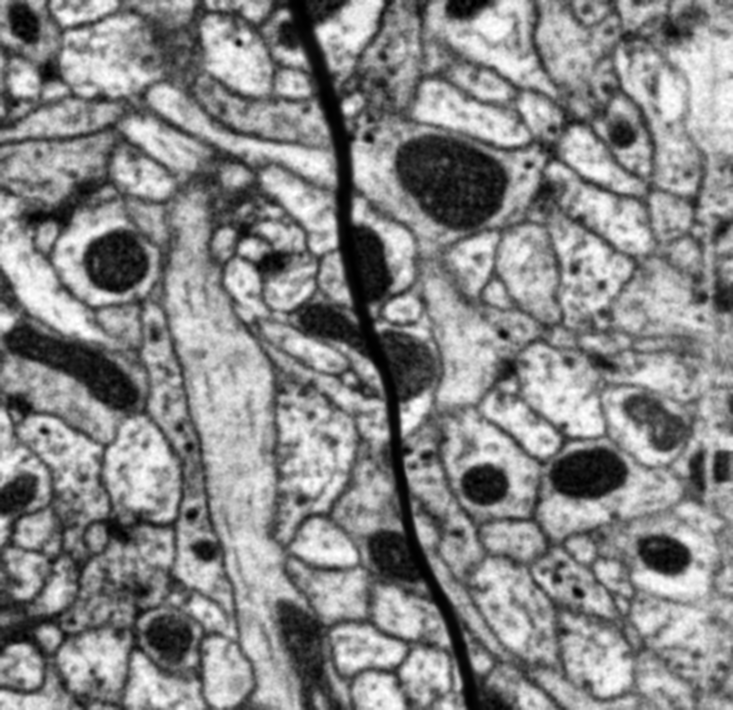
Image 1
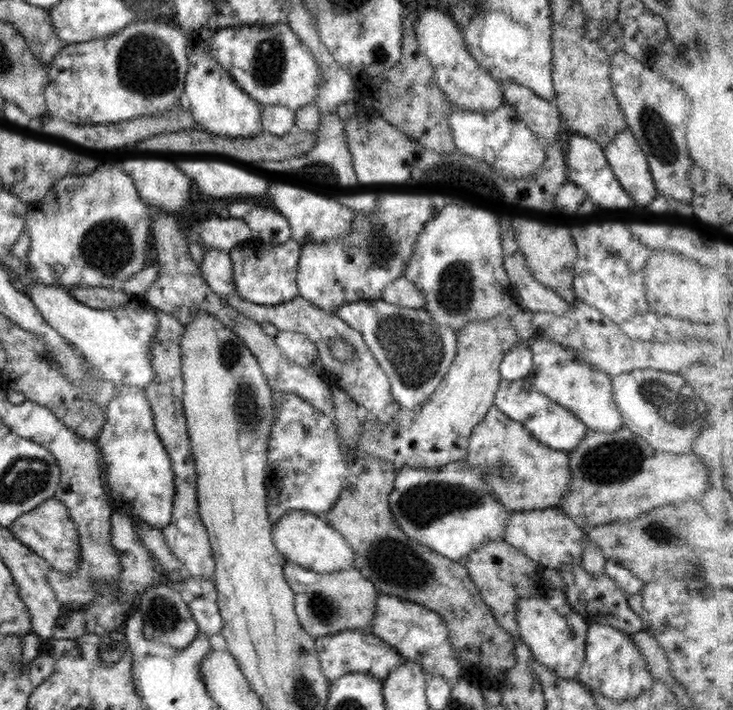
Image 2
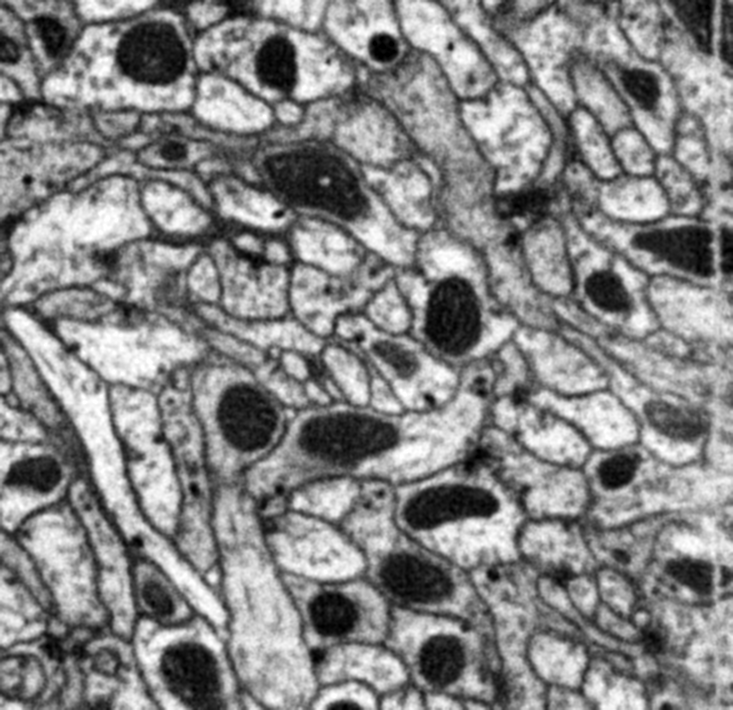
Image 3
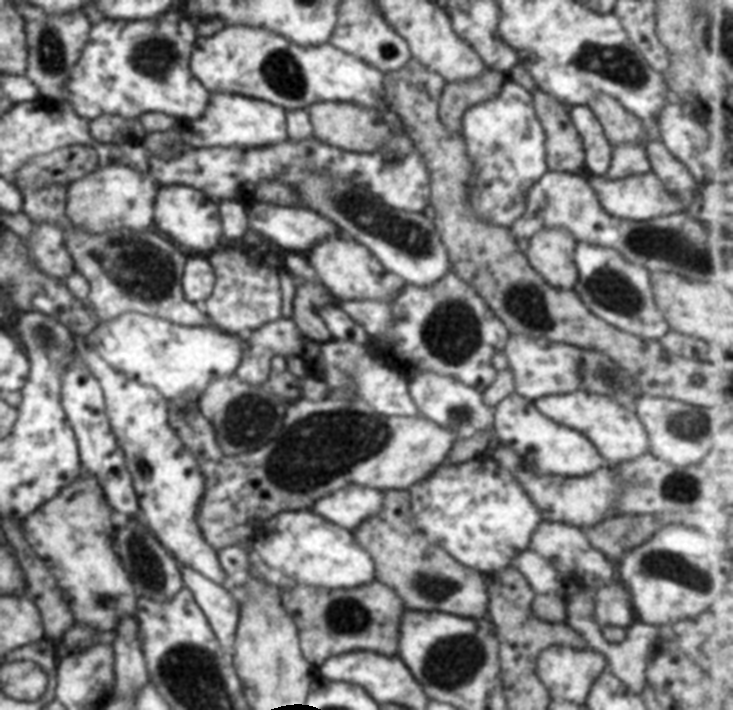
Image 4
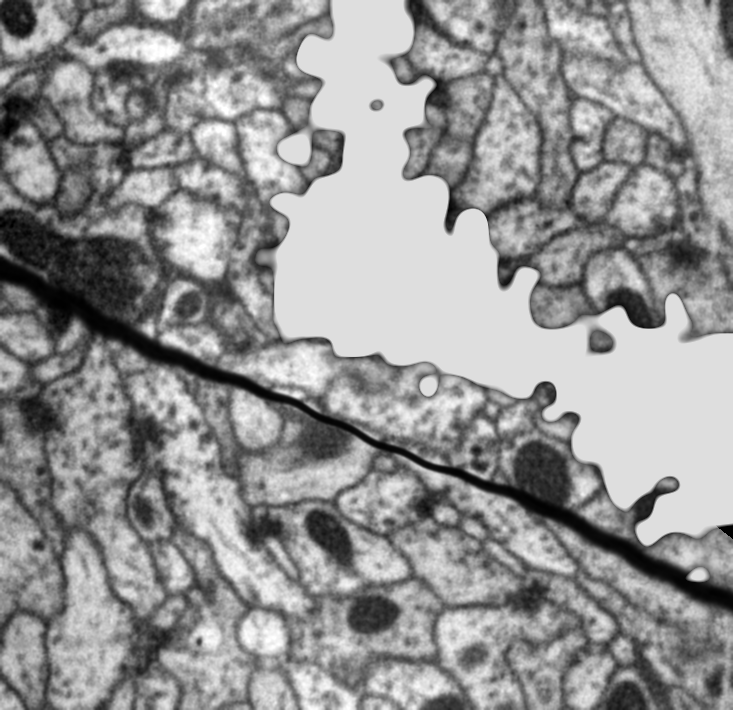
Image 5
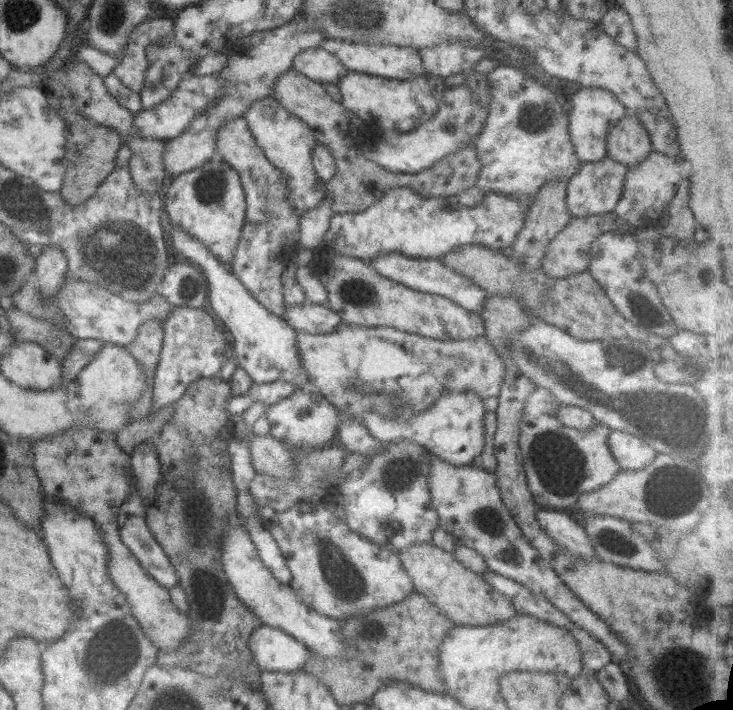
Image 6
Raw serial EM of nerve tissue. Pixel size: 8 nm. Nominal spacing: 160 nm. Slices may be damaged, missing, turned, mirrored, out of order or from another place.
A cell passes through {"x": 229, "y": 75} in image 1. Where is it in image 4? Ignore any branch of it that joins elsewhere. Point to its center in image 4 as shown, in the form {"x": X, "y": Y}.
{"x": 231, "y": 121}

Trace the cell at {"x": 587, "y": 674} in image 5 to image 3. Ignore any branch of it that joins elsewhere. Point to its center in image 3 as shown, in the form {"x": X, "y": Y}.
{"x": 558, "y": 660}

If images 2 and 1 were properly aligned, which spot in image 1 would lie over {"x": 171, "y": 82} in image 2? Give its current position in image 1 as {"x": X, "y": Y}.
{"x": 191, "y": 62}

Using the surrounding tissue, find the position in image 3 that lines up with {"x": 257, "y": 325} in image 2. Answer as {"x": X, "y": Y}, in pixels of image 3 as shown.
{"x": 255, "y": 336}

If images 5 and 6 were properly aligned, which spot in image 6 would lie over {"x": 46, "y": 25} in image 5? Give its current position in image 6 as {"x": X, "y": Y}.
{"x": 51, "y": 14}

